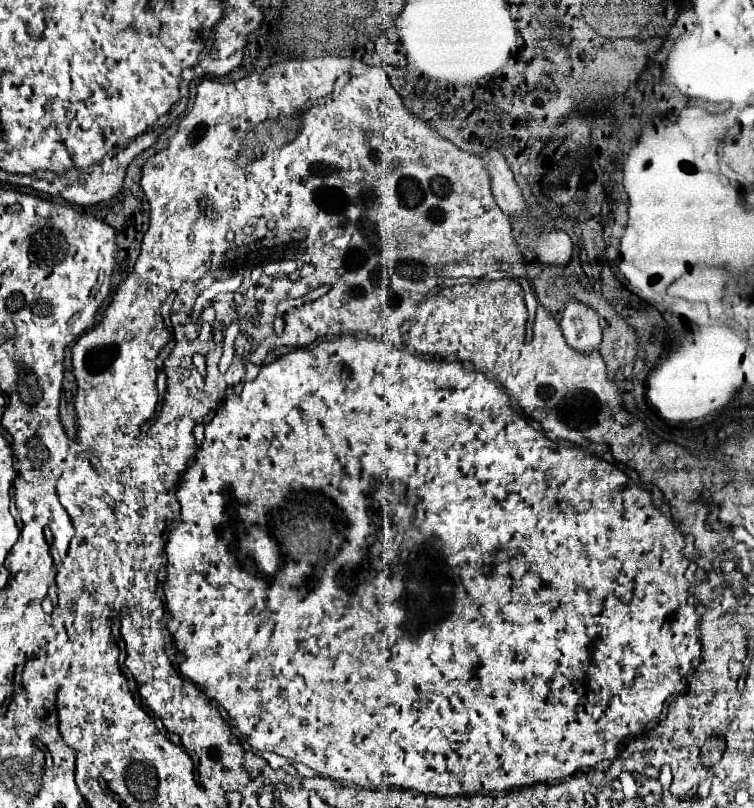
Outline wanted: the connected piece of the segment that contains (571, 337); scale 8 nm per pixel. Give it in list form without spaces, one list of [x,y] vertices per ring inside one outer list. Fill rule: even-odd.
[[[568,301],[562,321],[562,333],[566,343],[578,353],[590,353],[598,349],[602,341],[602,329],[598,325],[598,313],[590,307],[580,305],[578,301]]]

